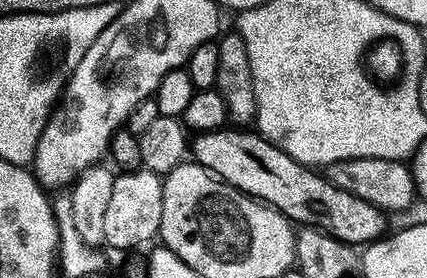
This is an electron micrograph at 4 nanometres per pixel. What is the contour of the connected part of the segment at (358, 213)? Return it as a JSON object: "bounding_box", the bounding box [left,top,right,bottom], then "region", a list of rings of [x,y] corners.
{"bounding_box":[191,128,386,248],"region":[[[222,128],[198,133],[191,142],[192,157],[227,184],[272,206],[290,223],[323,230],[354,248],[376,242],[386,233],[386,211],[375,204],[367,204],[367,200],[359,200],[359,196],[351,192],[343,192],[324,173],[308,170],[299,159],[292,158],[294,155],[290,151],[279,149],[268,137],[249,132],[245,128]]]}

